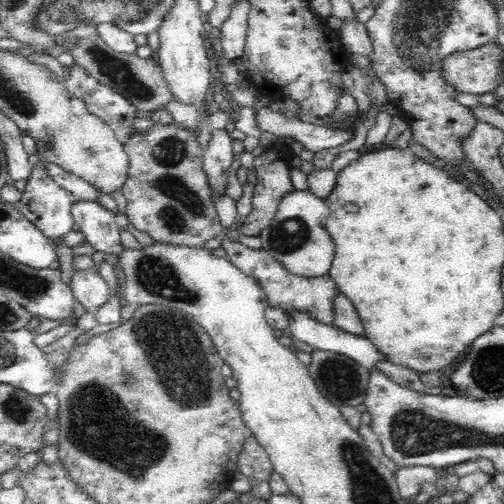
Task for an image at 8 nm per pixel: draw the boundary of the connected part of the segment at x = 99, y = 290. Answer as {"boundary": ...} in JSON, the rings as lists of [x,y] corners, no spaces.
{"boundary":[[[92,254],[75,256],[73,269],[74,275],[69,284],[73,290],[74,300],[80,302],[86,311],[90,310],[95,314],[110,298],[113,285],[102,278],[99,266],[92,261]]]}

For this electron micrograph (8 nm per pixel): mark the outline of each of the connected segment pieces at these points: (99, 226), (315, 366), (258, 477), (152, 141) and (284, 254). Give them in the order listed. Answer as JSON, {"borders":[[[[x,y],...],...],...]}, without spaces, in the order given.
{"borders":[[[[78,200],[71,206],[74,224],[79,226],[87,242],[98,252],[120,256],[123,246],[116,214],[102,207],[98,201]]],[[[316,348],[312,351],[311,358],[311,363],[307,366],[308,372],[316,381],[316,386],[319,386],[320,392],[332,404],[337,407],[356,407],[363,404],[369,380],[369,372],[363,366],[360,366],[358,362],[352,360],[349,356]]],[[[254,436],[246,438],[240,451],[237,466],[251,482],[251,492],[260,500],[268,500],[273,493],[270,486],[270,475],[274,472],[273,464],[265,448]]],[[[156,124],[148,132],[137,132],[124,142],[124,151],[129,158],[128,179],[122,188],[126,197],[125,214],[129,224],[140,232],[146,232],[155,242],[171,246],[199,247],[223,232],[223,226],[216,211],[208,175],[203,169],[202,147],[196,139],[198,133],[180,129],[178,125]]],[[[294,190],[284,199],[270,225],[259,234],[261,248],[267,250],[288,272],[306,278],[328,275],[335,254],[335,244],[327,231],[330,209],[326,201],[317,198],[310,190]]]]}

